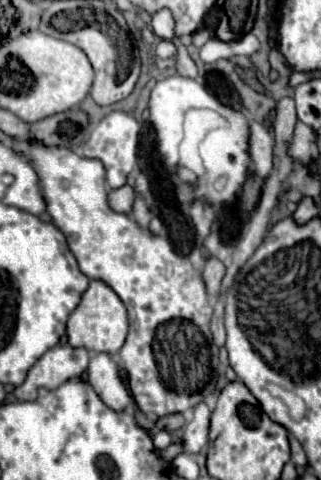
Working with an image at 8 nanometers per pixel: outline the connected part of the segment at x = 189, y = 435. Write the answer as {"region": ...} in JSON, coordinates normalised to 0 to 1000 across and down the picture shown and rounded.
{"region":[[[639,842],[607,846],[601,875],[564,896],[564,917],[539,921],[526,933],[502,942],[514,958],[539,958],[551,946],[620,946],[645,929],[645,904],[651,904],[651,850]]]}

